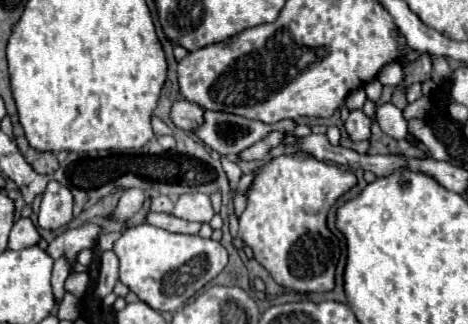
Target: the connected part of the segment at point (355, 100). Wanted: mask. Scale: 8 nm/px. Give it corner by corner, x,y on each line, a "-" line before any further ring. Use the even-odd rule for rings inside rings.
357,88
357,90
349,92
349,96
347,96
345,104
347,104
347,108
349,108
349,110
353,110
353,108
363,108
365,100
367,100
365,90
363,90
363,88

